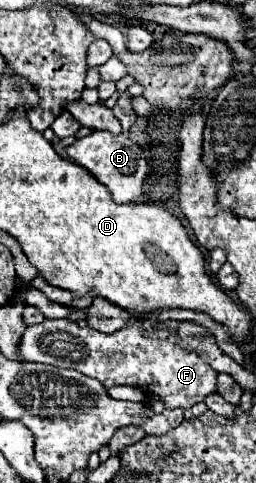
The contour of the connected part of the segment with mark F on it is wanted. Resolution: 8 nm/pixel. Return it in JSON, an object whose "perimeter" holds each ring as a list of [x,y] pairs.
{"perimeter":[[[65,318],[63,320],[45,320],[41,324],[27,328],[27,332],[23,334],[21,344],[19,344],[19,354],[27,362],[43,362],[43,364],[51,364],[57,368],[73,368],[85,376],[99,378],[99,382],[105,388],[125,384],[125,386],[133,386],[133,388],[143,390],[143,394],[155,392],[161,396],[161,402],[165,404],[165,408],[171,408],[171,410],[175,410],[175,408],[187,410],[193,404],[203,402],[207,394],[215,392],[217,372],[201,356],[177,346],[175,338],[165,338],[165,340],[149,338],[143,332],[145,332],[145,328],[141,322],[133,322],[127,328],[121,328],[119,332],[113,332],[113,334],[103,334],[103,332],[97,332],[93,328],[87,328],[87,326],[81,328],[75,322],[65,320]]]}

